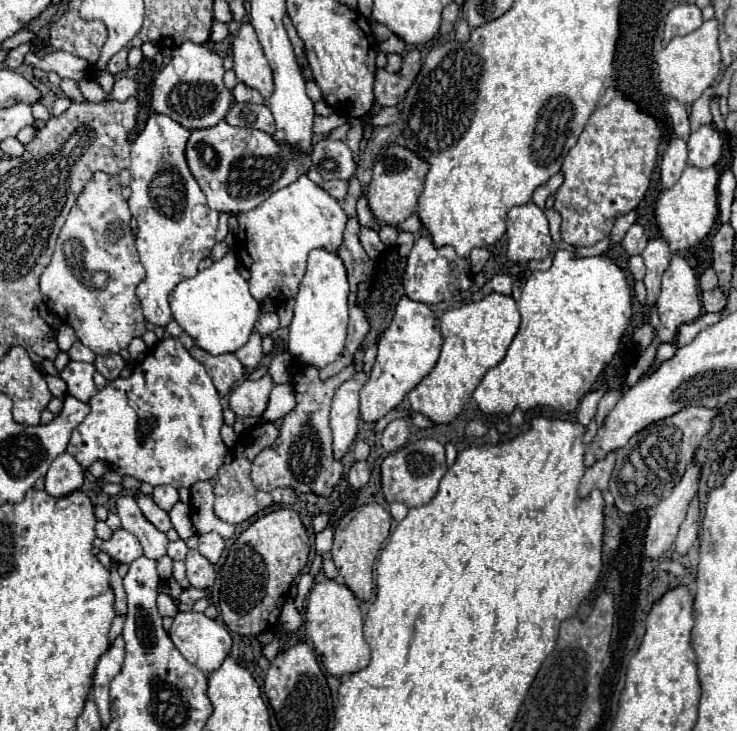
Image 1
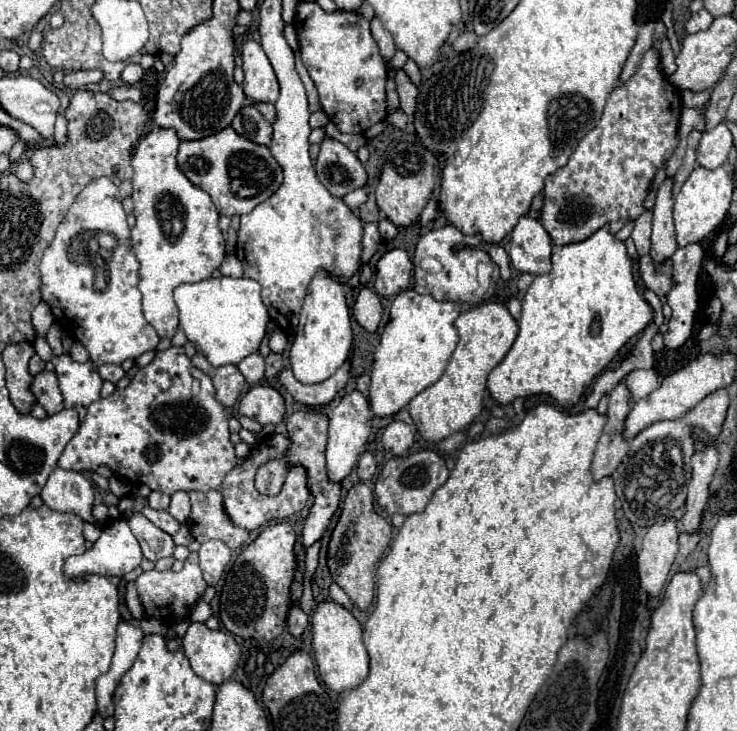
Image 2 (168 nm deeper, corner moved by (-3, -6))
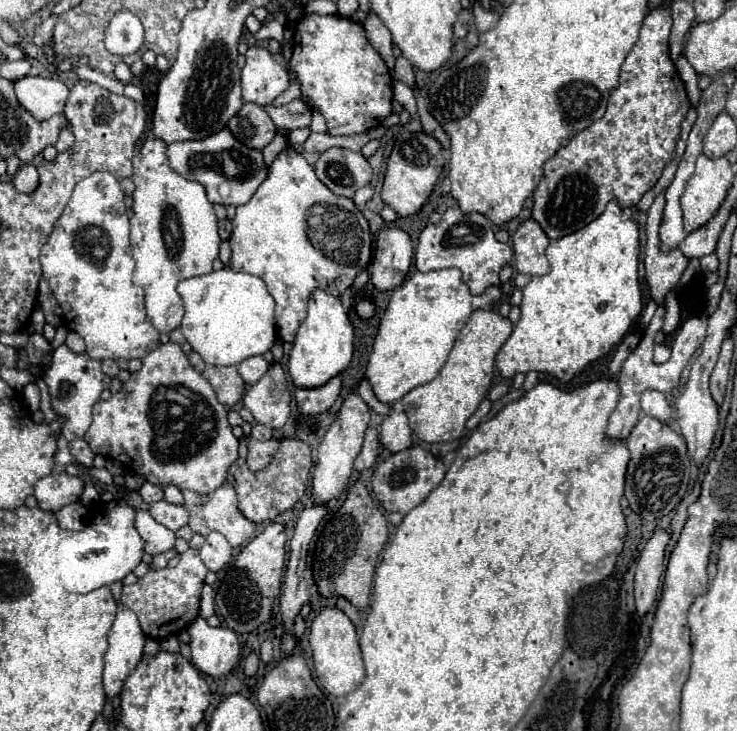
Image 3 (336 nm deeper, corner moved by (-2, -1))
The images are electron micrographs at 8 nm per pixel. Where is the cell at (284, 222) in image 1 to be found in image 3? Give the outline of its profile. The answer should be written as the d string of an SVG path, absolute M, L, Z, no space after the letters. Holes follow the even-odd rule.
M285 148L269 166L269 176L253 198L237 206L229 244L233 250L229 268L255 274L267 284L277 304L279 338L293 342L305 318L309 294L315 288L323 288L333 296L347 290L353 278L371 262L373 236L353 200L335 196L297 150Z

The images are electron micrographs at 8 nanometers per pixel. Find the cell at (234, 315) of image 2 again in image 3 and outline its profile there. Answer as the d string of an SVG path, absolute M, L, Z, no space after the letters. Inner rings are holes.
M221 268L179 282L177 292L185 304L181 332L191 348L211 366L239 364L249 356L265 354L275 338L275 302L259 276Z

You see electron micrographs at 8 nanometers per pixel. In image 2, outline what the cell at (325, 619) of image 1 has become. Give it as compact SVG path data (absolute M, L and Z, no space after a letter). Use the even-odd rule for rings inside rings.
M334 601L320 603L312 613L312 647L318 663L318 673L328 689L342 693L356 689L368 675L368 653L362 643L362 627L356 617Z

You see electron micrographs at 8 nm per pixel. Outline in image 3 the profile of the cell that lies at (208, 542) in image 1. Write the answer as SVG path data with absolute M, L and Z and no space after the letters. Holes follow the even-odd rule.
M211 532L207 538L205 538L205 544L199 548L199 554L201 554L201 560L203 564L211 570L211 572L219 572L229 560L231 560L231 546L229 542L225 540L223 534L219 532Z

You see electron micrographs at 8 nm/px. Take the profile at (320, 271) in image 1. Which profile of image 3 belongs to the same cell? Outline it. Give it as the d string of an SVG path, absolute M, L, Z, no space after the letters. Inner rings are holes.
M315 290L309 298L307 318L301 322L291 354L287 370L293 382L299 388L317 388L325 384L329 378L337 376L347 368L354 351L354 329L347 318L347 312L341 306L341 300L325 290Z

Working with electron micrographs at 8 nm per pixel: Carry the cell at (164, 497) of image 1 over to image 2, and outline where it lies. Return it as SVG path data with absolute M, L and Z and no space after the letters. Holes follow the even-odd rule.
M152 491L152 493L148 495L148 505L150 505L152 509L168 509L168 505L170 505L170 495L164 495L164 493L160 493L160 491Z

